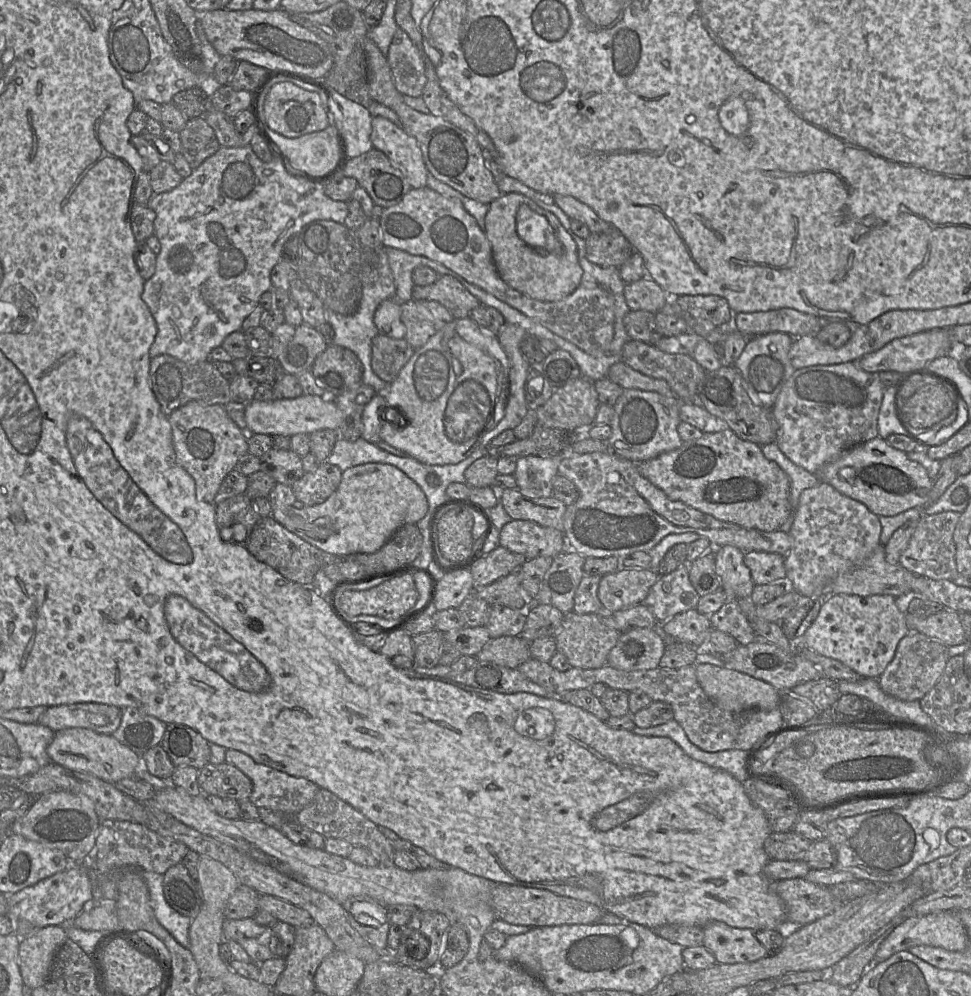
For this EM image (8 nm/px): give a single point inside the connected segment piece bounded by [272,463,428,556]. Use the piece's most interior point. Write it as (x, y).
(373, 500)

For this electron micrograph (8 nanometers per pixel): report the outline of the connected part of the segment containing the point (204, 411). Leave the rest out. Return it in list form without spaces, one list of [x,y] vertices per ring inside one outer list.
[[[189,402],[168,416],[172,431],[172,444],[176,461],[194,480],[196,499],[200,502],[213,503],[225,477],[238,462],[238,459],[248,452],[248,434],[243,432],[231,420],[225,410],[225,405],[208,405],[199,402]]]

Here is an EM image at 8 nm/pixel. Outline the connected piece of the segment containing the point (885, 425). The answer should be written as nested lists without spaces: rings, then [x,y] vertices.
[[[898,386],[885,387],[878,415],[878,437],[887,439],[892,434],[901,434],[911,437],[918,443],[923,443],[922,439],[908,432],[901,423],[896,408],[897,391]]]

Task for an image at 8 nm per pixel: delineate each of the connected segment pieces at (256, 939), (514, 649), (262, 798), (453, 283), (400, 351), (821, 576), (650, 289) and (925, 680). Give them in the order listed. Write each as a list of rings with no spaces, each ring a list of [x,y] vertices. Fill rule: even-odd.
[[[254,918],[226,920],[223,938],[239,943],[256,964],[276,957],[277,937],[273,928],[259,925]]]
[[[522,636],[492,638],[474,657],[507,668],[518,668],[531,658],[530,642]]]
[[[226,749],[225,762],[237,767],[252,782],[253,788],[249,800],[257,808],[267,808],[284,815],[295,815],[310,804],[318,790],[315,783],[300,777],[291,776],[272,767],[255,762],[249,755]]]
[[[440,275],[432,284],[414,285],[412,298],[416,301],[437,301],[455,318],[467,318],[469,312],[481,303],[457,279]]]
[[[378,333],[372,339],[372,370],[380,379],[390,384],[397,378],[414,351],[405,338],[394,339]]]
[[[819,481],[816,486],[805,489],[800,494],[798,508],[795,512],[794,521],[789,534],[792,538],[792,547],[785,557],[786,583],[788,584],[789,588],[798,592],[802,596],[808,597],[810,599],[822,599],[828,595],[836,595],[831,594],[831,582],[833,582],[834,579],[843,573],[862,564],[862,562],[873,553],[878,545],[880,545],[881,524],[879,517],[870,512],[865,505],[841,494],[831,485]]]
[[[645,276],[625,284],[624,298],[630,310],[645,310],[655,314],[661,312],[671,297],[654,280]]]
[[[909,632],[904,636],[896,653],[879,676],[878,683],[888,695],[902,701],[920,701],[938,682],[949,660],[949,647],[919,632]]]

